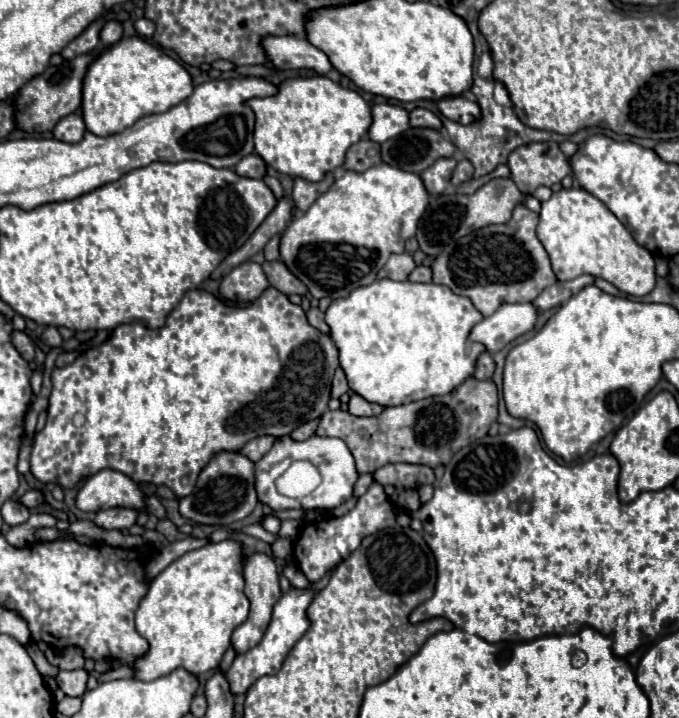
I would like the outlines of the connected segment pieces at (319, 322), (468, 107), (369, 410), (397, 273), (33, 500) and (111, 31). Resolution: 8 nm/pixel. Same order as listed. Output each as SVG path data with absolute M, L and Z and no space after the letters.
M310 308L310 310L306 312L306 318L308 318L310 326L314 326L316 330L328 334L328 326L326 326L326 322L324 322L324 314L322 314L318 308Z
M446 96L438 100L436 106L446 118L460 124L470 124L472 120L476 120L476 116L480 116L480 108L476 108L476 102L466 100L464 96Z
M352 394L350 402L350 414L354 416L378 416L382 412L382 406L380 404L372 404L372 402L366 402L362 396L358 394Z
M402 252L402 254L392 254L386 266L380 270L380 278L390 278L390 280L406 280L408 274L416 268L416 262L412 254Z
M28 490L28 492L20 498L20 502L32 510L32 508L44 504L44 494L42 494L40 490Z
M108 20L100 30L100 42L104 46L112 46L122 36L122 24L118 20Z

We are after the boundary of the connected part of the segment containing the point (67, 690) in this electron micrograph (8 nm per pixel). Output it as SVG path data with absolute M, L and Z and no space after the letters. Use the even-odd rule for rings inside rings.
M84 668L78 670L58 670L56 682L66 696L82 696L86 692L88 672Z

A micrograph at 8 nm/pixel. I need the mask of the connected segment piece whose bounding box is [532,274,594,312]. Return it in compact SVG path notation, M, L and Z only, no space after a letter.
M582 274L582 276L578 276L578 278L570 280L570 282L556 282L556 284L544 288L544 292L540 292L540 296L538 296L532 304L534 304L536 310L540 310L540 312L542 312L542 310L550 310L550 308L554 308L554 306L564 304L570 296L574 296L576 292L580 292L580 288L592 284L592 280L594 280L592 276Z

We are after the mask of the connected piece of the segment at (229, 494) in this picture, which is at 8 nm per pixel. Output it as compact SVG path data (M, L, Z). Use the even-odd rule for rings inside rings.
M220 452L200 472L192 492L180 498L180 514L196 524L230 526L232 522L250 516L256 504L258 498L254 490L254 462L238 452Z

